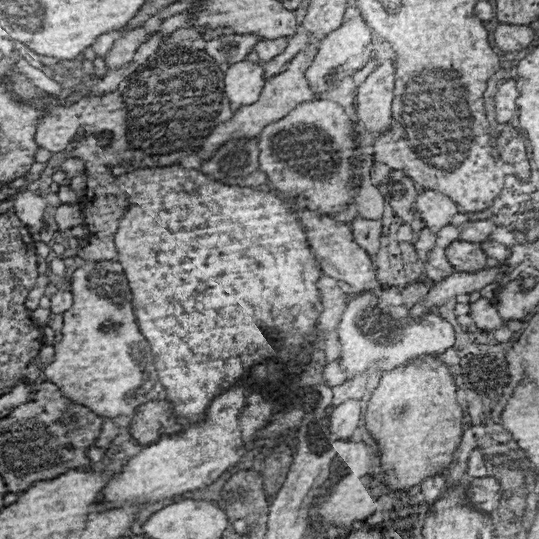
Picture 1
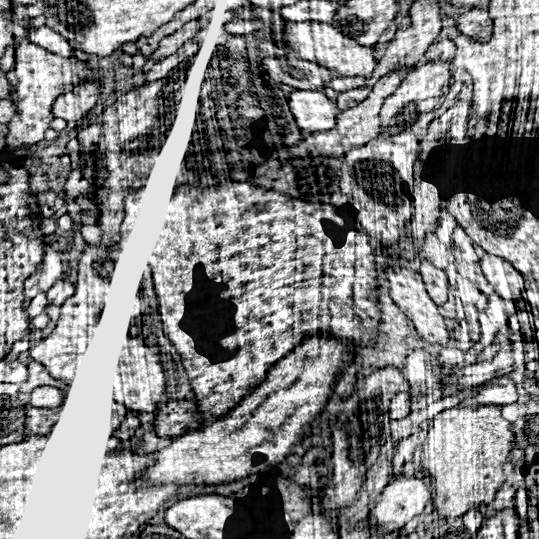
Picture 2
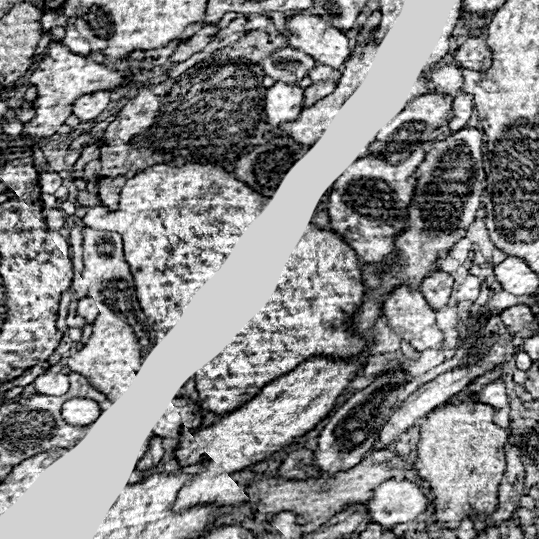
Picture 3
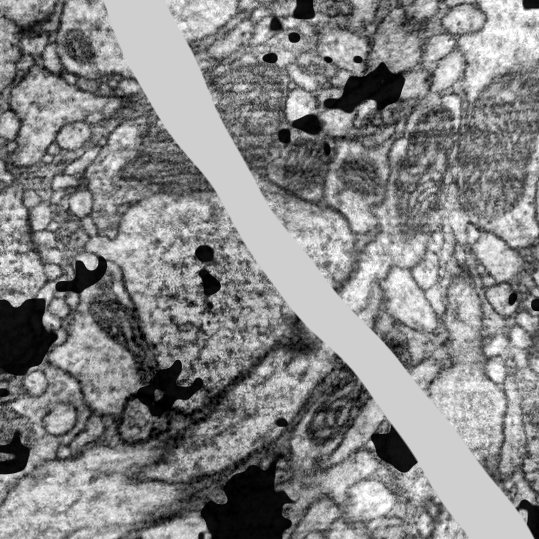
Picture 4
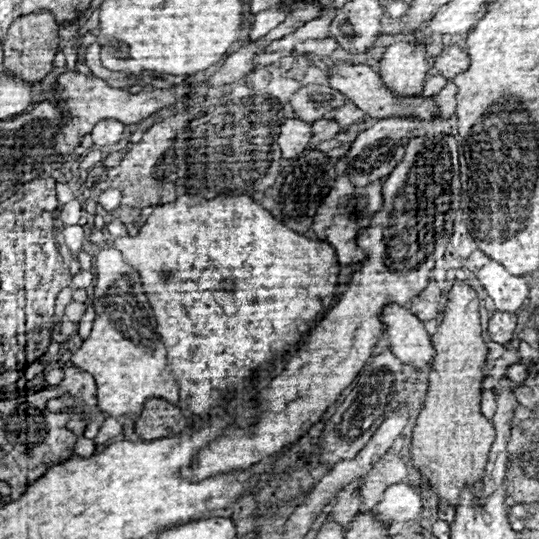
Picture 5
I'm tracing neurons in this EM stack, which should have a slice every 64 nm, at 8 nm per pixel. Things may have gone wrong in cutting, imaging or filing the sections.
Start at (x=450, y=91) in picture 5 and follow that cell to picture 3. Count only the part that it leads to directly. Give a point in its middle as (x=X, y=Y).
(x=462, y=109)

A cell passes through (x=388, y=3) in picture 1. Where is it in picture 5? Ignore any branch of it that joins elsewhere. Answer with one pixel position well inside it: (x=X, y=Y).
(x=452, y=61)

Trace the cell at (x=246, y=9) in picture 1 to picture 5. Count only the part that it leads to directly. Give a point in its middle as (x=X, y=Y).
(x=362, y=86)

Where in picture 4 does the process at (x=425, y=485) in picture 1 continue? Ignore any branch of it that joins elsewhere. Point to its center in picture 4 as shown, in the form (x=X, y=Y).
(x=424, y=522)

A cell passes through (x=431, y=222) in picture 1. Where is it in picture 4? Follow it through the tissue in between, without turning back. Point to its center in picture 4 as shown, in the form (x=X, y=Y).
(x=505, y=264)

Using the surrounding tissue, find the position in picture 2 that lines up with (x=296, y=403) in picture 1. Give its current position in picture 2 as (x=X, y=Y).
(x=332, y=403)

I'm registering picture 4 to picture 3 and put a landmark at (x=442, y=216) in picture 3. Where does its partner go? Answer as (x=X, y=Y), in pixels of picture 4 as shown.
(x=419, y=189)

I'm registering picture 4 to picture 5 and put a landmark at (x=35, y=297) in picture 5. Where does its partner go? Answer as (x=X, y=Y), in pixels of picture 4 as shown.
(x=15, y=298)

